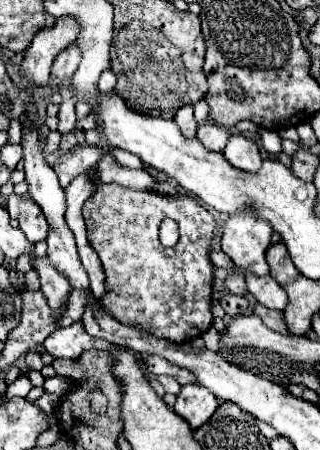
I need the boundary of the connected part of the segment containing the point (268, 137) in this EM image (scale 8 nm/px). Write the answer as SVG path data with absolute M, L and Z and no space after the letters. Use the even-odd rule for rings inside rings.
M260 130L260 136L262 136L262 144L268 152L282 152L282 146L280 146L280 136L274 132L274 130Z

